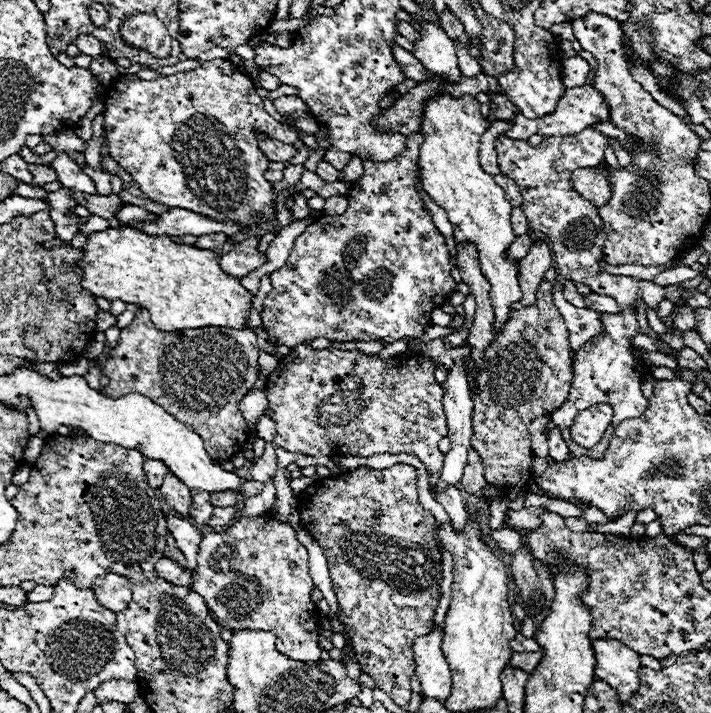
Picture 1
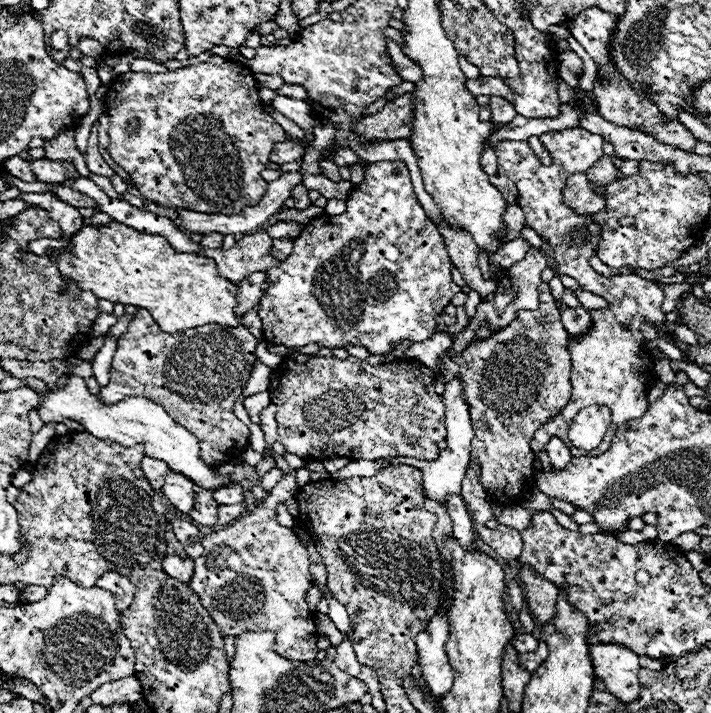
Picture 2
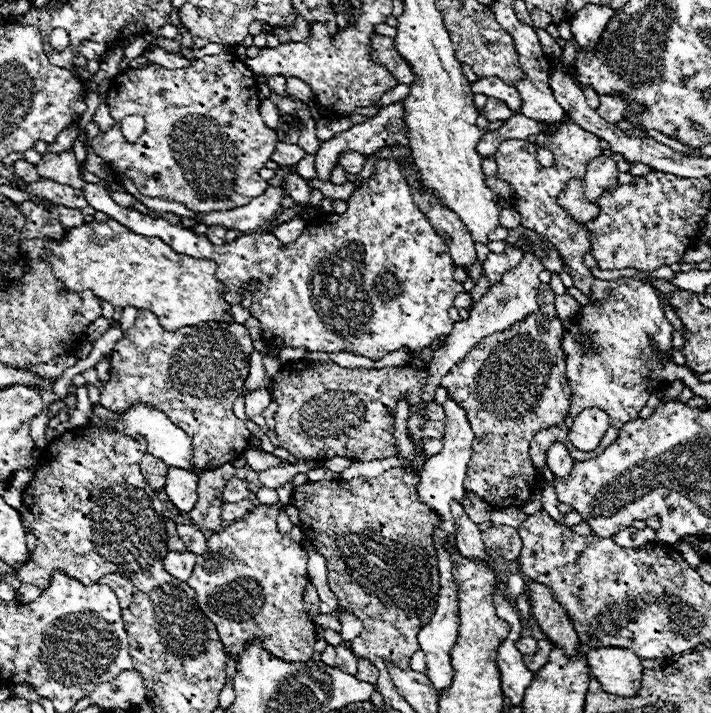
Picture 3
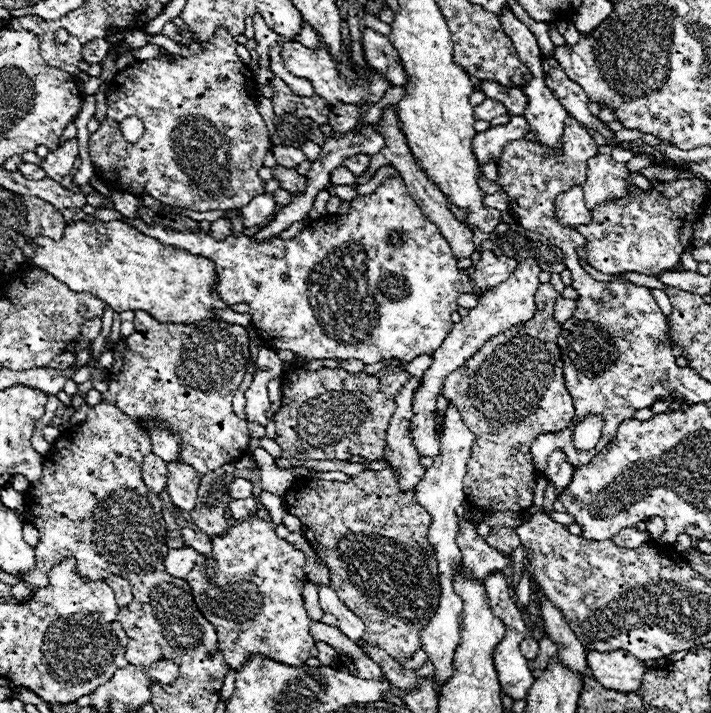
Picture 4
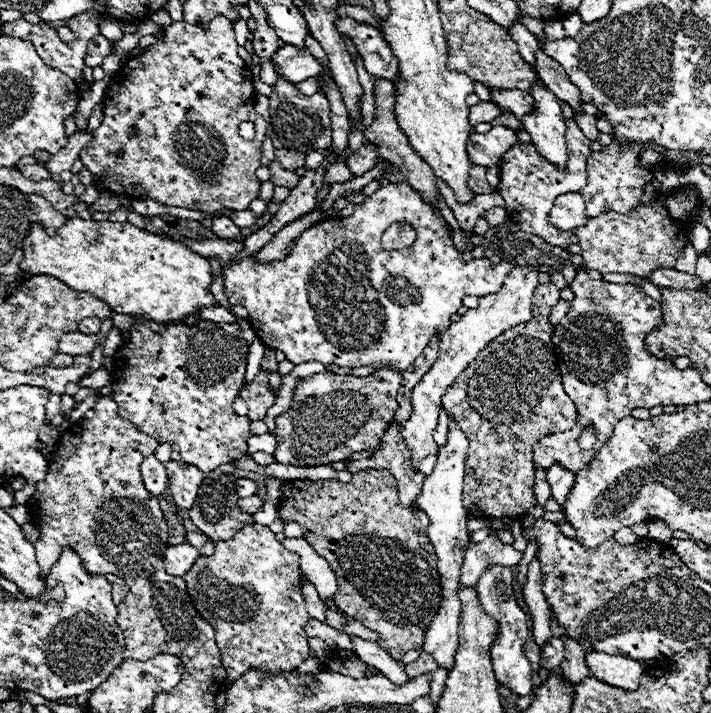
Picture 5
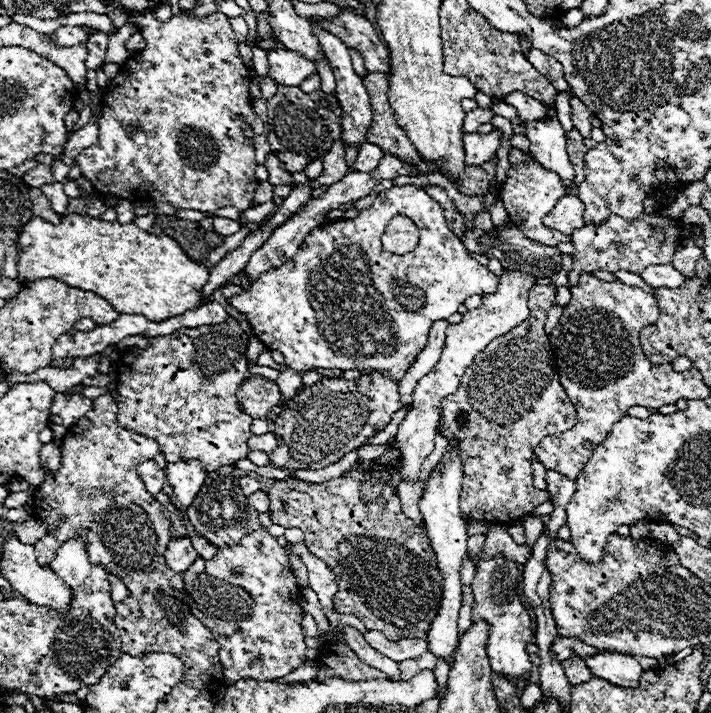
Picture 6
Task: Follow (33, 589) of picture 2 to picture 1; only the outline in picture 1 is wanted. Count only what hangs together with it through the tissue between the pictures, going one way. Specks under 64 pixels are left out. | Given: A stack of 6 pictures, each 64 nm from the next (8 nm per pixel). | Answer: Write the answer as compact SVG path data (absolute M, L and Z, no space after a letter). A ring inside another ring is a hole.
M36 586L32 592L28 592L28 600L30 602L46 602L54 596L54 588L52 586Z

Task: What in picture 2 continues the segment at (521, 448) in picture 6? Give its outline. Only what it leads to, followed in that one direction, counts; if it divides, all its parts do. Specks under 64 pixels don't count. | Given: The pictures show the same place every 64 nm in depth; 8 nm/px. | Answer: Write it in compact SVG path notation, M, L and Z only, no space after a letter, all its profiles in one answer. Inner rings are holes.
M546 282L538 288L538 310L528 312L516 312L516 318L496 332L492 340L484 340L482 344L470 344L464 348L464 352L456 356L448 356L446 352L452 348L450 334L434 334L430 340L414 342L404 354L408 358L420 360L432 368L436 368L436 360L442 360L440 372L444 376L444 382L452 380L452 376L462 378L464 386L464 398L470 404L470 420L474 426L474 438L472 438L472 458L480 464L480 482L486 490L486 494L494 502L502 502L506 506L520 504L524 496L532 490L534 484L534 454L530 450L530 442L534 438L534 432L546 424L552 416L556 416L570 400L572 386L570 386L570 370L572 362L568 356L568 332L560 320L560 310L552 298L550 286Z

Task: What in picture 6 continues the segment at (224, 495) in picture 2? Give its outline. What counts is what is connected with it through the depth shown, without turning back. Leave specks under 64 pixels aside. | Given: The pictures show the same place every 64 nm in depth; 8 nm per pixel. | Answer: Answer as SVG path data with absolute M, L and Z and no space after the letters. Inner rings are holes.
M250 476L238 478L238 486L240 486L240 490L242 490L244 496L250 496L250 494L254 494L254 492L260 490L260 482L254 480L254 478L250 478Z

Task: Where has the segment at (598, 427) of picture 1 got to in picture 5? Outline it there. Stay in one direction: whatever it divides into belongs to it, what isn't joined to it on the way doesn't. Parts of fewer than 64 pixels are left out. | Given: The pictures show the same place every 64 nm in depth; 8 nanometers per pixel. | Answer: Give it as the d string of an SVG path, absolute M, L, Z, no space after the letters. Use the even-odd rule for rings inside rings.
M588 426L588 428L584 428L584 432L578 438L578 446L584 450L592 450L594 444L596 444L596 432L592 426Z

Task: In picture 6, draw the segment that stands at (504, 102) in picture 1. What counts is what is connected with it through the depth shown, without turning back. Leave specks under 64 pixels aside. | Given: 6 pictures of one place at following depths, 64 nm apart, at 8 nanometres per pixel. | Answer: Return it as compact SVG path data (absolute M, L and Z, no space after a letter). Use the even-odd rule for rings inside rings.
M474 108L470 112L466 112L466 120L464 120L464 134L470 134L470 132L476 132L476 128L480 124L486 124L494 118L494 112L492 108Z

